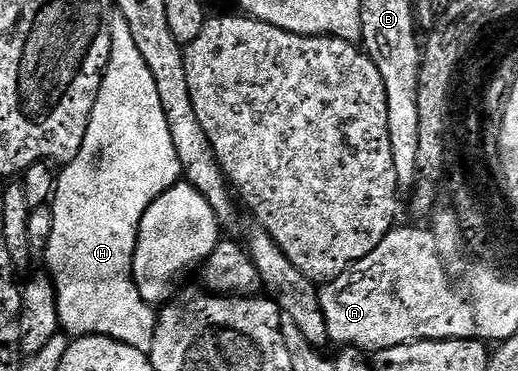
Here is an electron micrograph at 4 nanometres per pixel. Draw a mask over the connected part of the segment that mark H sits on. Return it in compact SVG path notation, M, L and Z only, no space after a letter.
M117 17L113 20L113 52L109 58L109 68L105 70L105 80L101 83L101 92L95 101L95 109L91 113L91 121L87 125L87 137L83 141L83 149L77 160L62 171L65 172L57 175L57 190L51 200L53 228L49 246L44 249L43 256L45 256L46 265L49 266L48 274L52 278L54 287L57 288L57 308L64 334L70 337L107 335L112 339L118 339L120 343L127 343L135 349L148 353L153 348L158 312L141 296L137 282L133 279L133 254L137 248L137 234L141 231L141 222L147 209L163 192L179 182L183 172L179 157L175 153L175 145L171 139L171 129L167 123L165 110L159 99L159 89L155 87L155 77L151 77L151 69L147 69L147 61L143 61L143 53L139 53L139 49L135 45L135 37L131 37L131 29L123 18Z

